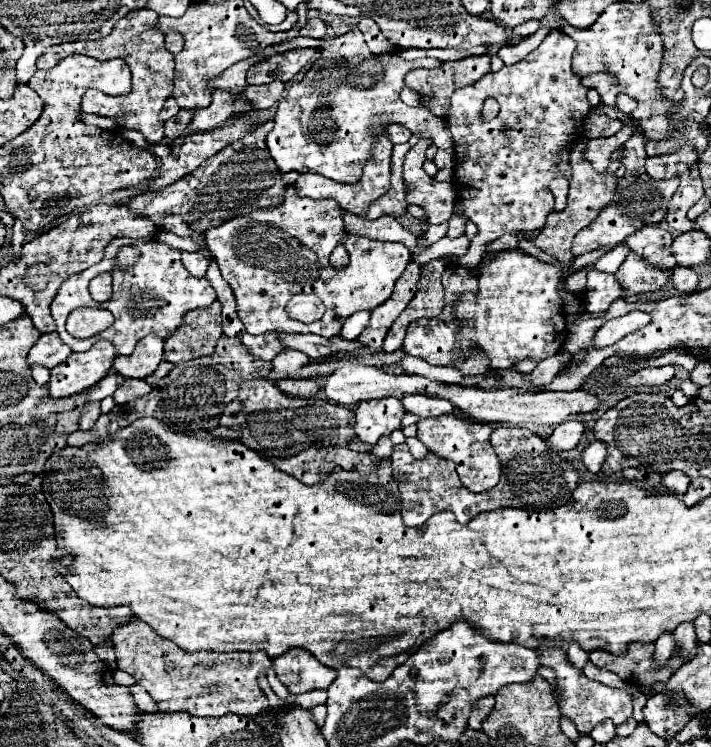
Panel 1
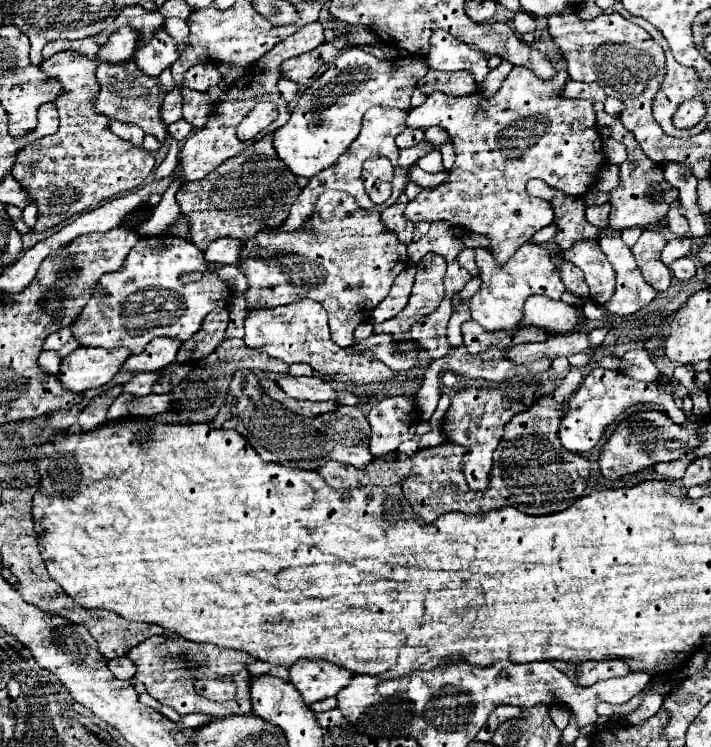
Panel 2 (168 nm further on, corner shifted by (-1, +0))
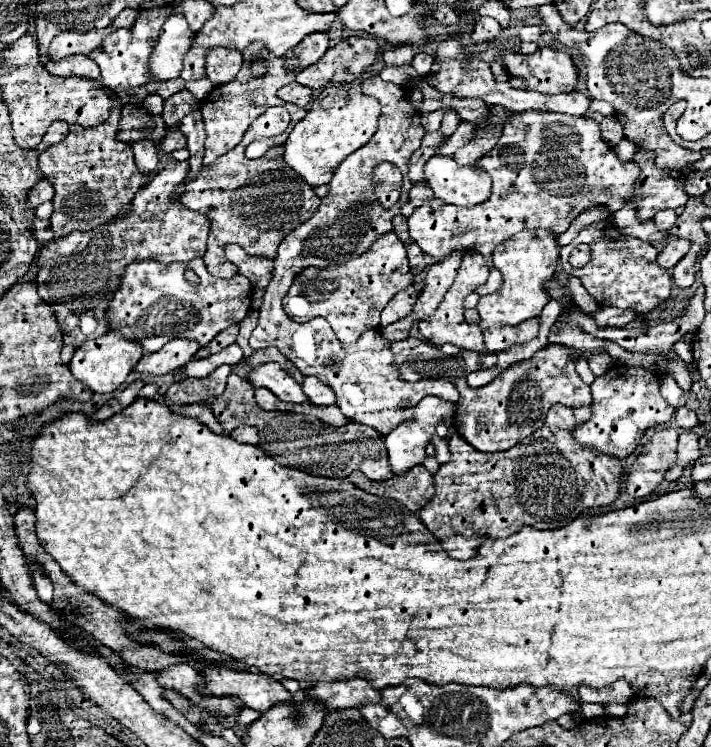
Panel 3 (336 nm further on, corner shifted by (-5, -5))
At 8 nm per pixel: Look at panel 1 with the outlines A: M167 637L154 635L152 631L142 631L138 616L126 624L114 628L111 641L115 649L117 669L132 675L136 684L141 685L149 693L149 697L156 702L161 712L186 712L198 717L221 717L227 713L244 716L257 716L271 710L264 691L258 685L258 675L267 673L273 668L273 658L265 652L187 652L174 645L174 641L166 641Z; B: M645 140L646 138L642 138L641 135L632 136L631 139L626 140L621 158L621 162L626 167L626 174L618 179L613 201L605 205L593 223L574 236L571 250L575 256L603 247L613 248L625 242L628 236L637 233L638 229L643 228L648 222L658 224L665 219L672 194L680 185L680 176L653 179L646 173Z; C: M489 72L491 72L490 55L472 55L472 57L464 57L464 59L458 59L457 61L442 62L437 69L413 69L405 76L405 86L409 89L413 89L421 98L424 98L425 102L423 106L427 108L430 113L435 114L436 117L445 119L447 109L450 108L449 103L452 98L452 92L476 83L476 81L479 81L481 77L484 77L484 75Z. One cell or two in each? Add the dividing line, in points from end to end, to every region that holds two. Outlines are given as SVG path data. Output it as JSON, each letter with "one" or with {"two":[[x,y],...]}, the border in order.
{"A":"one","B":"one","C":"one"}

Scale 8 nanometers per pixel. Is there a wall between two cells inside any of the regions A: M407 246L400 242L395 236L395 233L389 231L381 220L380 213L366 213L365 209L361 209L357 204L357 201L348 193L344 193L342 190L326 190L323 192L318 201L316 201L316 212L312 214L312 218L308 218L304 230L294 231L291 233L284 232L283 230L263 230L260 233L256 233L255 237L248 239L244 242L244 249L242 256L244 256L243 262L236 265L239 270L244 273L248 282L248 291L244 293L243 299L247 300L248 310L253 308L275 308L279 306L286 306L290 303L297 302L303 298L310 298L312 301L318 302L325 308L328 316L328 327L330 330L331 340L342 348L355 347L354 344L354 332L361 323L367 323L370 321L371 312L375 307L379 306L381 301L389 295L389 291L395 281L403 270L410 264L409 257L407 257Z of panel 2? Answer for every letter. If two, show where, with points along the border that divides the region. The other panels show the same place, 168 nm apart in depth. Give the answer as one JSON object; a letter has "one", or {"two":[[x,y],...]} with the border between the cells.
{"A":"one"}

